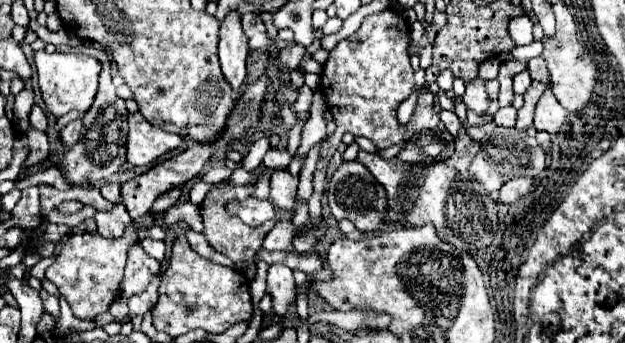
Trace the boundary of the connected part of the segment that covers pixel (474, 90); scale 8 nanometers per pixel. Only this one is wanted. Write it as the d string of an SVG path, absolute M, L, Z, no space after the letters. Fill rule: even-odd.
M477 77L475 81L471 81L471 83L467 85L467 91L465 91L465 95L463 95L463 103L465 103L469 109L473 109L477 115L481 115L481 113L489 107L491 99L489 99L489 95L487 95L487 91L485 91L483 79Z

